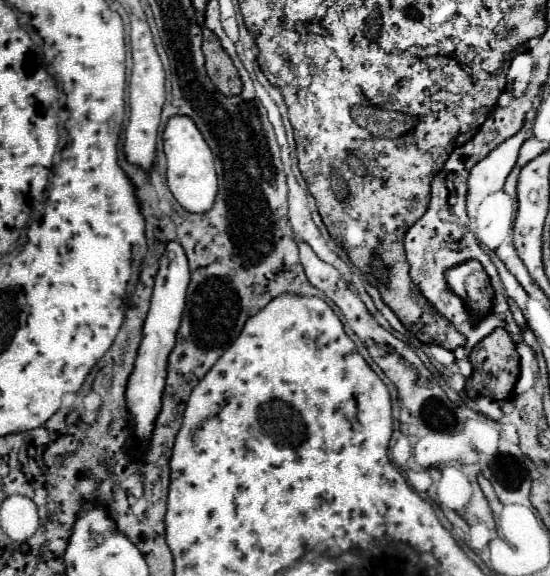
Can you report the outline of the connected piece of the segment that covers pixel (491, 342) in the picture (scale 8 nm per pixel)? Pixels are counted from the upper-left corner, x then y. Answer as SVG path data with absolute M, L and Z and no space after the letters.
M496 328L490 336L482 338L470 352L470 362L472 362L472 376L466 382L466 394L470 398L476 396L488 396L492 400L506 400L512 394L512 388L518 380L520 374L520 358L516 354L516 346L510 340L510 334L502 328Z

